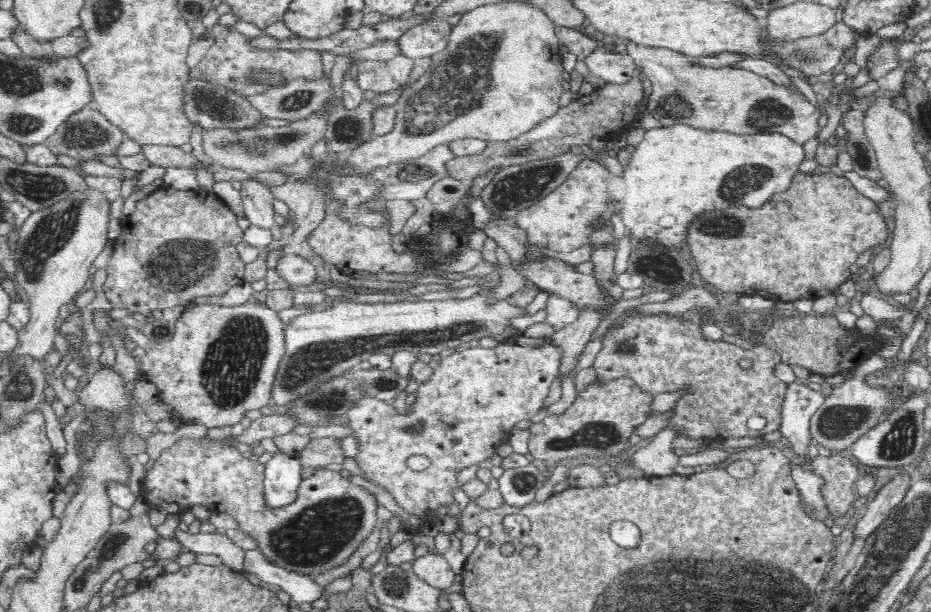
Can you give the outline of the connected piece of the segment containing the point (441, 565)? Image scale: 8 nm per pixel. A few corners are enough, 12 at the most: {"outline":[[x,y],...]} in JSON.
{"outline":[[442,555],[416,557],[409,565],[428,584],[447,589],[457,576]]}

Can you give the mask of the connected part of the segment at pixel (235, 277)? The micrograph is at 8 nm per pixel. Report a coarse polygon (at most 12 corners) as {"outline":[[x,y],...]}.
{"outline":[[164,184],[121,221],[100,288],[149,315],[240,284],[243,225]]}

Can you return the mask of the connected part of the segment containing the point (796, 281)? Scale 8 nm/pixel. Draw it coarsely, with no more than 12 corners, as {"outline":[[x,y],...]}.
{"outline":[[798,167],[683,244],[719,292],[832,294],[888,241],[846,176]]}

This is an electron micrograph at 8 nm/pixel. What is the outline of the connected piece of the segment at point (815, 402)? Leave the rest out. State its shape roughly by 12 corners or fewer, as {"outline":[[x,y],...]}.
{"outline":[[804,381],[787,385],[780,432],[806,453],[809,418],[824,400]]}

